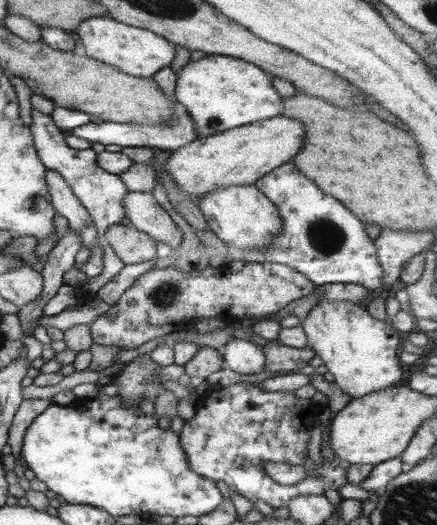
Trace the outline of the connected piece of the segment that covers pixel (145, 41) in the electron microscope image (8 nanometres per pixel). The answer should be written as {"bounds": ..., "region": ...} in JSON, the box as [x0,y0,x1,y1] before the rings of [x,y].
{"bounds":[76,16,175,78],"region":[[[110,16],[89,18],[82,22],[76,34],[84,45],[87,57],[112,65],[135,77],[154,78],[164,67],[170,67],[174,58],[175,44],[170,40],[154,31],[118,22]]]}

